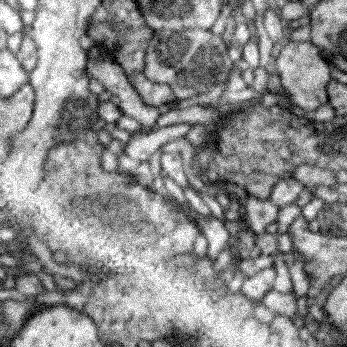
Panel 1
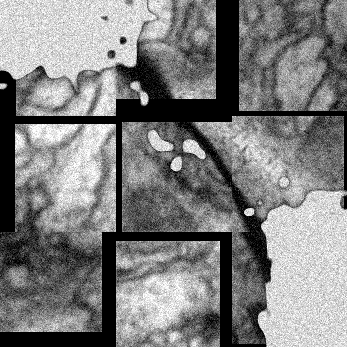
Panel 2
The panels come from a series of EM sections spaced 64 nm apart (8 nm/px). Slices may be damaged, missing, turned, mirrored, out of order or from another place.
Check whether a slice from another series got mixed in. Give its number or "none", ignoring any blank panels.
none

